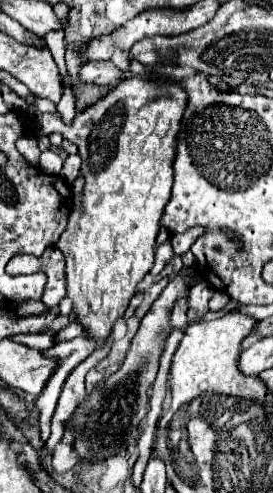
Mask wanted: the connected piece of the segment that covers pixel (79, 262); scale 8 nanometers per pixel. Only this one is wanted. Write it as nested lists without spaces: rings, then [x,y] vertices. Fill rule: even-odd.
[[[134,75],[130,79],[124,79],[96,105],[92,105],[84,113],[78,113],[74,125],[66,125],[60,113],[44,113],[38,123],[38,135],[58,131],[68,141],[78,145],[82,157],[82,175],[86,179],[82,207],[78,211],[72,209],[66,231],[58,239],[56,247],[66,259],[66,285],[68,297],[74,303],[72,311],[98,343],[104,343],[104,339],[110,335],[114,321],[124,315],[130,299],[134,297],[136,285],[152,269],[160,217],[164,213],[166,201],[170,199],[176,137],[180,133],[180,121],[186,103],[186,91],[180,85],[156,85],[156,79],[150,75]]]

